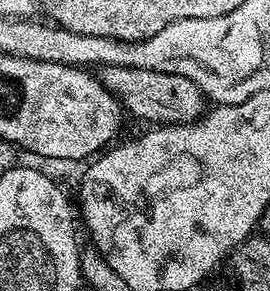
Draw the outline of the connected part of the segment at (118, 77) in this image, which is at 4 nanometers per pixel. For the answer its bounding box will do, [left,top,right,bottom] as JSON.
[100,66,207,126]

